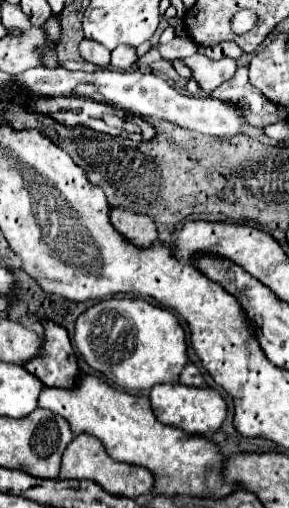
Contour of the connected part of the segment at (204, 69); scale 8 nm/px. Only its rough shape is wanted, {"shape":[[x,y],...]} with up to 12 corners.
{"shape":[[203,54],[182,60],[205,94],[233,78],[231,58],[213,62]]}

